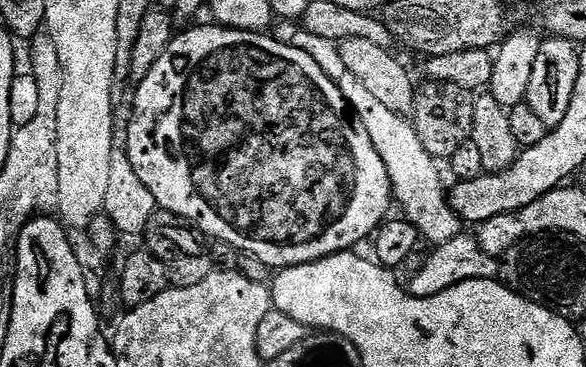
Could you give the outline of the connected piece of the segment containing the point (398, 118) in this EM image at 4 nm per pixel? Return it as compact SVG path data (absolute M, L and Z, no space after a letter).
M346 72L337 83L347 100L348 109L353 110L365 126L369 138L373 138L373 146L377 146L377 154L381 154L381 162L385 162L391 194L394 203L403 207L402 215L411 221L424 241L432 240L432 245L444 244L449 242L449 238L461 235L465 225L451 208L448 189L443 189L440 165L434 156L427 153L425 146L421 146L421 138L417 138L417 130L410 119L389 110L389 106L379 101L358 78L353 78L353 74Z

